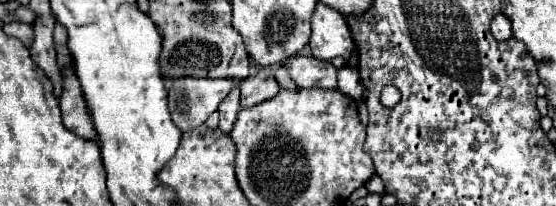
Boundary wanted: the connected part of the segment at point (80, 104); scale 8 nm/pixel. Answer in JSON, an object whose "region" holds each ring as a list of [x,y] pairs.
{"region":[[[71,68],[63,72],[63,94],[59,98],[63,124],[81,138],[97,140],[97,132],[91,120],[91,112],[87,110],[87,102],[83,98],[81,84]]]}

